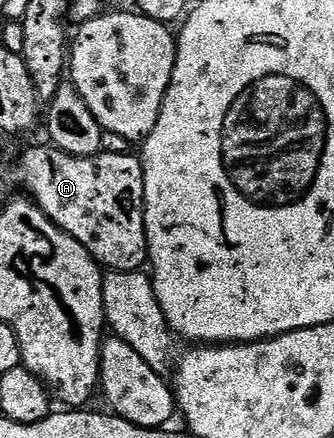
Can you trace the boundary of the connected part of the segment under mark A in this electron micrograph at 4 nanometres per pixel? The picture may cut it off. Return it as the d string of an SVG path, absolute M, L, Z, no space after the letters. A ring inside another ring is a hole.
M50 144L35 146L31 155L23 162L23 182L27 185L26 193L30 195L36 206L42 208L45 216L53 220L73 240L77 240L86 248L100 267L108 271L138 270L148 265L147 229L143 215L143 164L138 157L131 154L107 154L100 152L82 158L64 150L56 150Z

